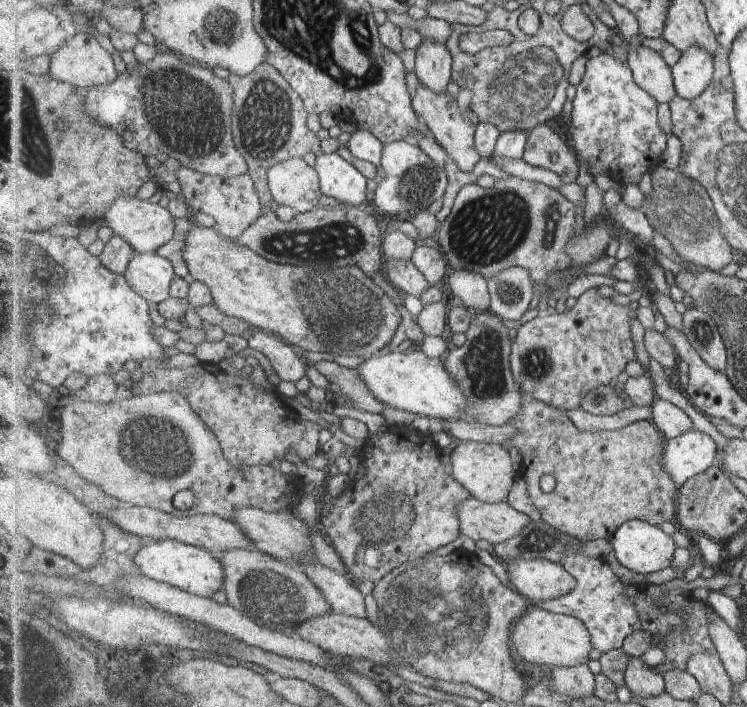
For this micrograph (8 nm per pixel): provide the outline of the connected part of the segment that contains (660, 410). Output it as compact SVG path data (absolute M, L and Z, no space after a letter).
M657 398L653 402L652 421L662 431L662 436L668 440L681 436L693 429L693 420L679 406L667 400Z

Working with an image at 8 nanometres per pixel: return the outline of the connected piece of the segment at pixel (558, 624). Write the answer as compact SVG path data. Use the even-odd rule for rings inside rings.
M534 606L519 622L511 633L513 649L522 663L532 663L546 668L574 667L586 664L593 649L591 634L586 623L575 616L555 613Z

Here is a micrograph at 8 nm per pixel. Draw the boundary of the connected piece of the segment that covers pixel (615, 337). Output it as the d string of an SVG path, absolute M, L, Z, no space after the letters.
M588 290L572 309L561 314L539 314L517 330L510 363L521 392L557 408L575 410L581 408L585 394L614 384L627 364L637 358L631 318L638 318L639 308L615 304L597 292Z

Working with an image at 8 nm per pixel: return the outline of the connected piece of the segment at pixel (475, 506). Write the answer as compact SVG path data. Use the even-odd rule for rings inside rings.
M471 498L459 506L462 534L473 540L486 540L493 547L521 534L531 524L530 515L519 512L508 501L481 502Z

